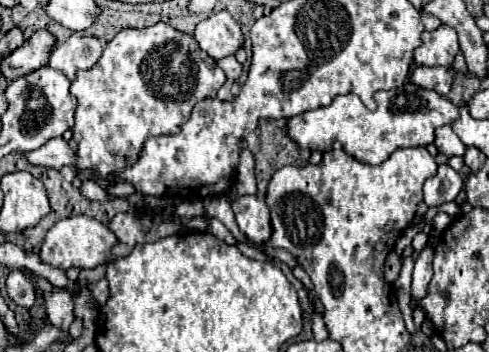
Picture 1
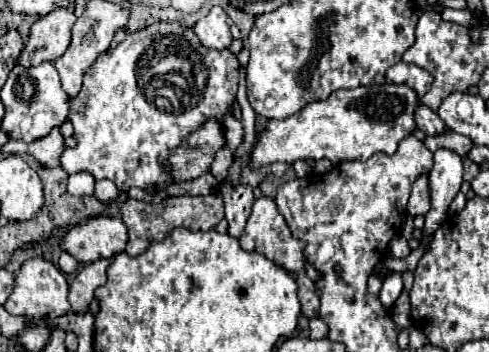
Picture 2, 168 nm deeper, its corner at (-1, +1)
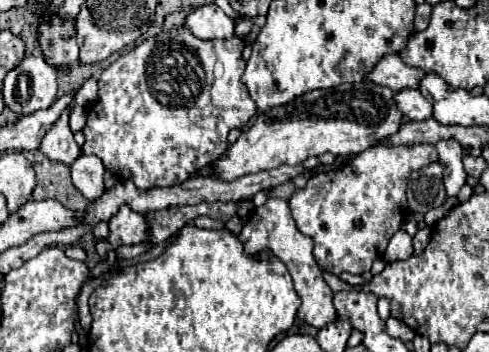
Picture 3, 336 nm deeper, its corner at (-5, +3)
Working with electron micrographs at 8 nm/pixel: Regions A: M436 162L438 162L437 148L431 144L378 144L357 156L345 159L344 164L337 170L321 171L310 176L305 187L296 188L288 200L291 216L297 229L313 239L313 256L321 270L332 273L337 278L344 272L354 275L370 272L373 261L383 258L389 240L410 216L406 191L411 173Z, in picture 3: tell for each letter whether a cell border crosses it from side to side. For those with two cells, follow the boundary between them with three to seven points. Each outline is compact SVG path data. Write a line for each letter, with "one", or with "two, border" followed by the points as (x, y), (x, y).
A: one

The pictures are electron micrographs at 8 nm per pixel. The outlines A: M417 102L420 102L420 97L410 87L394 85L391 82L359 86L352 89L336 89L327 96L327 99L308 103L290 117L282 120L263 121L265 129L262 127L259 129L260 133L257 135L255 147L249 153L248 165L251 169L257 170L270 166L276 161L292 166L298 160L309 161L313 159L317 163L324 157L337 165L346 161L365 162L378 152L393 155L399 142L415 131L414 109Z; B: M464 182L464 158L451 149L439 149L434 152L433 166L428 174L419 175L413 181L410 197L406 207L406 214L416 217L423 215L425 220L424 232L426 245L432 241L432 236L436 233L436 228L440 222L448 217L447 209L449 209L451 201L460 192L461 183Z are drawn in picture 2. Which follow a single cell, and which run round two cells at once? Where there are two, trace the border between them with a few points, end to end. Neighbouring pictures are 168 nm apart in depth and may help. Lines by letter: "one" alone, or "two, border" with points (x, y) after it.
A: one
B: two, border (428, 174), (430, 208), (424, 216)

